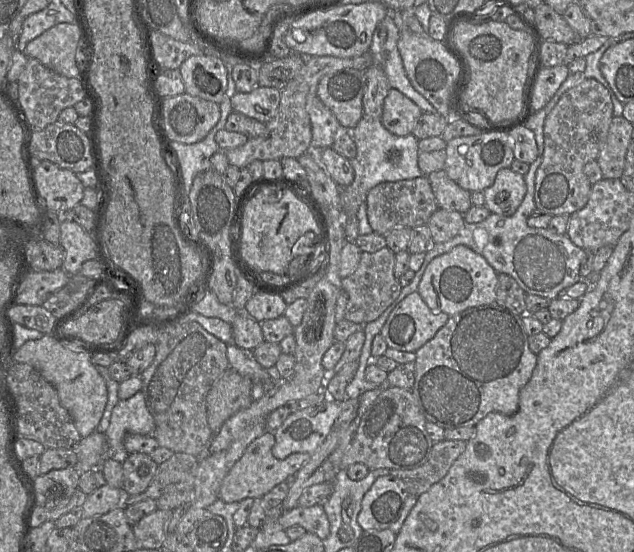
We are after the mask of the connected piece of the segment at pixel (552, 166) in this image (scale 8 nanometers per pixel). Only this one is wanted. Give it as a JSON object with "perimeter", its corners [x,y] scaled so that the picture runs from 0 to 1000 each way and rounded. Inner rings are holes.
{"perimeter":[[[923,141],[907,158],[894,163],[869,199],[858,223],[858,272],[855,293],[844,317],[844,375],[869,389],[902,389],[920,379],[931,357],[934,332],[921,313],[921,301],[940,292],[959,245],[968,212],[962,159],[935,141]]]}

